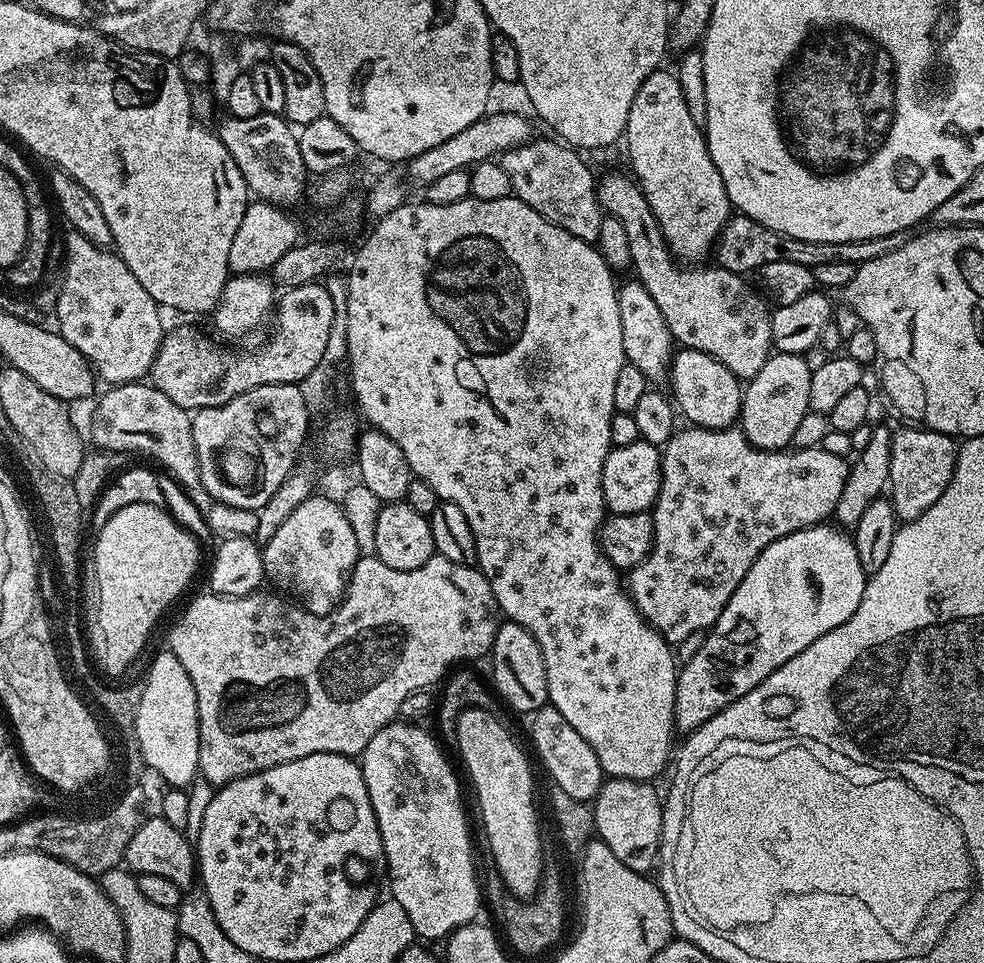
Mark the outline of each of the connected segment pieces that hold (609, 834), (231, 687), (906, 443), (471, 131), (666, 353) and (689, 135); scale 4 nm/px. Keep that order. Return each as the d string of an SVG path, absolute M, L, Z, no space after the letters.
M608 778L601 786L591 805L592 823L595 835L614 855L630 866L630 870L651 873L657 867L660 855L660 835L664 829L664 809L662 796L652 789L651 783L626 778Z
M433 554L425 564L414 570L394 570L386 566L386 562L376 559L375 555L361 556L354 566L348 582L348 590L344 594L344 599L340 601L339 608L335 608L333 612L325 616L310 614L299 604L275 591L272 591L273 593L264 591L257 590L245 596L217 596L215 594L200 596L197 600L189 602L188 609L181 614L180 621L173 626L172 633L168 636L167 647L176 655L178 662L186 666L186 674L190 674L190 682L194 682L194 694L198 698L198 718L200 719L199 775L205 776L212 786L228 784L243 776L270 770L274 766L282 766L282 762L294 762L294 758L306 758L306 754L315 752L359 757L360 753L366 750L370 738L374 738L378 730L382 730L400 716L402 702L410 698L410 694L431 689L433 687L431 684L438 683L439 685L445 679L449 669L456 666L451 666L451 664L456 664L459 660L476 660L479 656L487 657L492 651L492 643L502 623L498 615L496 599L490 590L490 582L486 582L479 567L450 562L439 554Z
M904 426L892 432L890 446L890 499L897 521L907 522L926 514L952 481L958 444L955 439L923 426Z
M494 112L466 126L466 130L458 130L458 134L446 138L446 142L434 146L434 150L426 150L426 154L418 154L413 160L407 161L407 179L412 179L419 186L427 186L438 182L438 178L443 178L445 174L454 174L454 170L471 169L473 164L499 157L511 148L517 148L519 144L526 144L533 139L532 124L526 117L516 112Z
M635 278L621 283L616 290L618 298L618 318L622 318L622 350L627 363L638 366L642 374L653 385L660 386L667 381L668 366L674 355L674 341L670 334L670 326L666 326L666 318L662 318L662 310L658 310L654 298L642 282Z
M657 70L638 86L638 94L634 94L634 106L630 106L628 119L628 160L632 163L631 175L640 185L642 194L654 214L664 235L669 253L680 262L700 262L704 255L711 253L716 247L716 240L724 224L730 219L733 211L728 200L726 186L722 186L722 174L718 174L718 166L714 166L714 158L708 153L708 141L704 139L704 129L694 122L694 117L686 107L686 98L682 98L682 86L678 86L675 71Z

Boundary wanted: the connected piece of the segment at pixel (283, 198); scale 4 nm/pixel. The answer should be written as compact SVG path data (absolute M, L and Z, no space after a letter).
M261 112L254 118L238 118L225 115L218 127L220 141L230 150L249 193L255 199L268 204L292 206L304 196L310 173L302 162L302 150L297 133L293 131L283 115L274 112Z

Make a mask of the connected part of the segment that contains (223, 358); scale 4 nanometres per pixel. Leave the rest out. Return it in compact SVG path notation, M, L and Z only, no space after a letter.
M313 282L297 288L289 288L277 299L274 305L274 321L276 329L272 337L261 348L253 352L235 352L232 348L223 348L215 344L204 332L184 324L181 328L165 331L164 341L160 343L158 354L152 363L150 382L170 402L189 410L207 410L220 407L231 399L238 398L258 386L274 386L275 383L299 385L315 368L321 367L326 352L326 341L330 339L330 326L334 326L334 295L323 288L323 283Z

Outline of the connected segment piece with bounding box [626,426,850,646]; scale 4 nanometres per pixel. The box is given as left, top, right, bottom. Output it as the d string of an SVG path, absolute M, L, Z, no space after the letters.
M684 426L673 432L668 443L663 445L660 458L660 493L656 503L650 509L654 522L654 542L648 557L637 568L633 568L627 573L626 591L636 603L636 609L644 616L645 622L664 635L669 644L673 646L681 644L689 634L695 632L707 633L722 614L722 610L726 610L726 602L730 602L730 598L734 594L734 590L738 590L742 578L746 578L746 570L750 570L750 566L754 566L754 558L758 558L758 554L762 554L762 550L766 550L766 546L770 546L770 542L778 542L778 538L786 538L786 534L794 534L803 528L823 524L835 513L838 498L842 498L842 486L846 486L849 461L838 454L826 454L826 450L822 450L818 446L795 448L779 452L767 452L756 448L736 426L722 430Z

